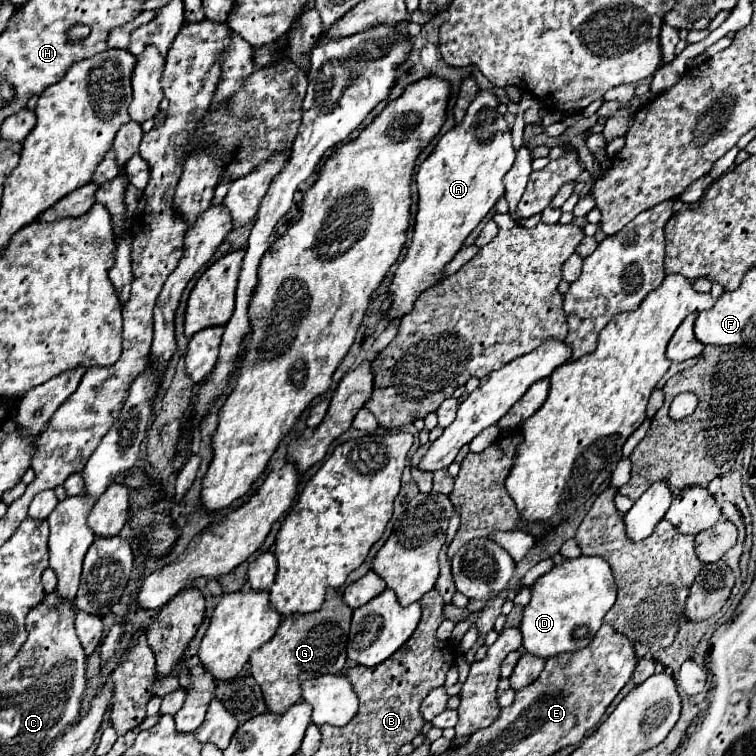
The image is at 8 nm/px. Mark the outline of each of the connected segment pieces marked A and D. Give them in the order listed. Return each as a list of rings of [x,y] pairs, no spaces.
[[[479,91],[479,95],[471,101],[463,121],[455,125],[451,131],[447,131],[431,155],[421,163],[417,171],[417,189],[419,189],[419,211],[415,215],[415,227],[413,227],[413,241],[407,249],[405,259],[395,271],[395,277],[389,285],[389,293],[393,295],[391,307],[387,309],[389,319],[401,319],[411,307],[413,301],[423,289],[435,285],[441,279],[443,267],[455,257],[465,237],[475,229],[475,225],[493,209],[495,201],[503,195],[503,175],[511,169],[515,161],[515,151],[511,145],[511,131],[505,121],[505,117],[497,111],[499,101],[491,91]]]
[[[581,555],[577,559],[567,559],[563,565],[555,565],[533,583],[531,601],[523,611],[519,629],[523,633],[525,651],[549,659],[587,647],[603,625],[605,613],[613,607],[615,595],[617,587],[607,561]]]

